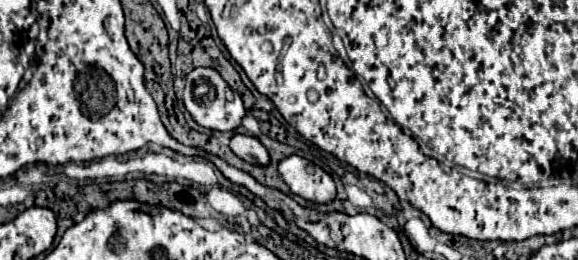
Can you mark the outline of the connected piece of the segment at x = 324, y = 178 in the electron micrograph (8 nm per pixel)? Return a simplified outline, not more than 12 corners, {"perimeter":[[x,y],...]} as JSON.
{"perimeter":[[290,156],[278,172],[308,202],[330,204],[334,178],[306,158]]}

